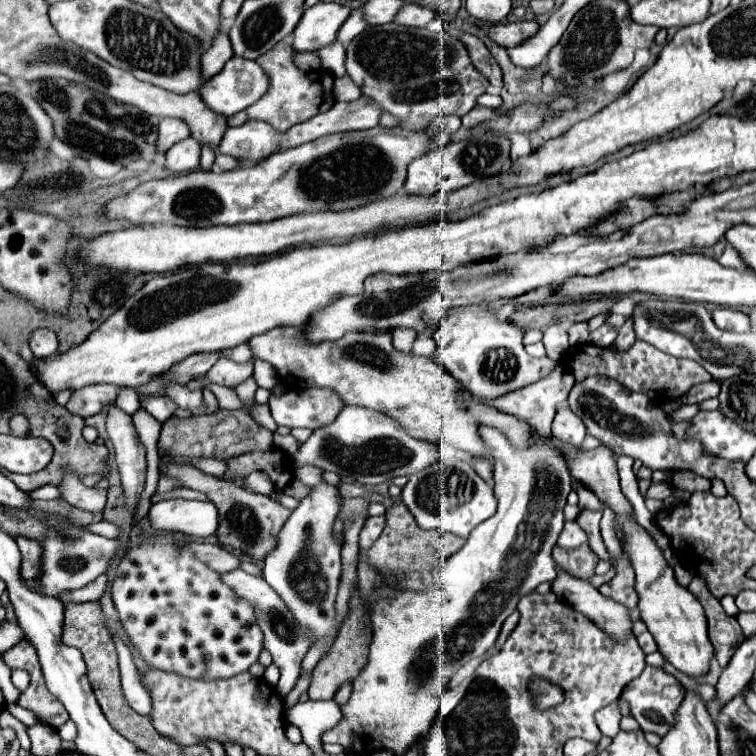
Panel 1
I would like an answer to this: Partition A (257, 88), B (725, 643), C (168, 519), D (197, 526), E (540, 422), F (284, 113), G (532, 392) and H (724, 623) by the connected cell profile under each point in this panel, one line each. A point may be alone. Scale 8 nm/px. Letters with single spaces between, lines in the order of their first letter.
A
B H
C D
E G
F

